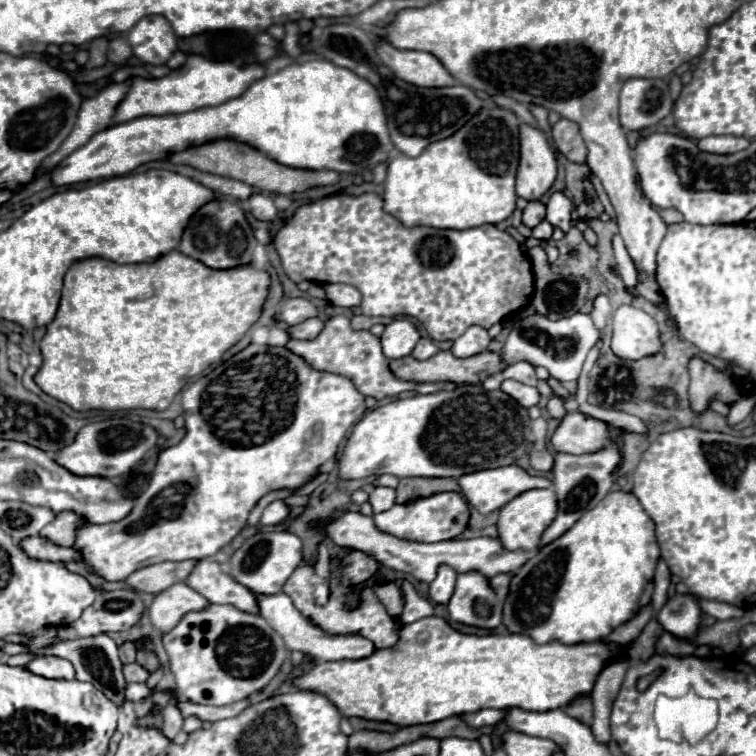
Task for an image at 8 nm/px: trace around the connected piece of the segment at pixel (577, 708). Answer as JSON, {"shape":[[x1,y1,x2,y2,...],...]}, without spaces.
{"shape":[[582,696,578,700,574,700,570,706,564,708,564,712,576,720,580,720,582,724,592,724,592,700,588,696]]}

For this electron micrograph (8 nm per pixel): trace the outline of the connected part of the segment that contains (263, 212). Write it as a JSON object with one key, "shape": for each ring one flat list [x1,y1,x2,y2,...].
{"shape":[[254,192,248,200,246,200,246,208,250,210,250,214,258,220,274,220,278,218,278,210,274,206,274,200,270,194,264,192]]}

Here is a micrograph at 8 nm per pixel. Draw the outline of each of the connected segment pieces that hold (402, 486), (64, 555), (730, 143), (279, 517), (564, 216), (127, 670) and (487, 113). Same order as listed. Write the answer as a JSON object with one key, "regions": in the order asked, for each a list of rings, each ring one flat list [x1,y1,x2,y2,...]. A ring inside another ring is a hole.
{"regions":[[[404,478,400,480,396,492,398,492,398,498,396,502,404,504,408,500,414,500,414,498,422,498,422,496,432,496,436,492,458,492,458,480,452,480,452,478]],[[30,536,18,542,18,546,34,560,48,560,48,562,82,562,80,552,74,546,58,546,42,536]],[[708,136,696,142,702,152,710,154,734,154,744,148,748,148,748,140,738,138,738,136]],[[274,500,274,502,270,502,266,508,264,508,264,514,262,514,262,520,260,520,260,524,262,526,276,526,276,524,280,524,286,516,290,514,290,508,286,506,286,502,284,500]],[[554,192,546,206,548,206,546,220,554,228,560,228,562,232,568,232,570,226,572,226,572,210,574,210,572,200,566,194,562,194,562,192]],[[134,662,134,664,126,664,124,666,124,676,126,676,128,682,146,682,148,676,150,676,150,672,146,668,142,668,140,664]],[[484,106,480,116,474,116,456,136,432,142,420,156,410,158,398,154,388,162,388,176,384,180,384,210,398,218,406,228,454,228,466,230,482,224,498,224,512,216,516,208,514,178,518,168,518,118,506,108]]]}

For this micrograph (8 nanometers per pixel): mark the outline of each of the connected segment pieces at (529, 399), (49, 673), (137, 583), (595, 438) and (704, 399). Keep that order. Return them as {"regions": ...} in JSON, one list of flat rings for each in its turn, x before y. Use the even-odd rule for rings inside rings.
{"regions":[[[504,380,502,382,502,390,508,392,508,396,512,396,520,406,524,408,530,408,530,406,536,406,538,400,540,400,540,394,536,388,532,386,526,386,526,384,520,384,516,380]],[[38,656,26,668,38,676,54,680,72,680,76,676,72,662,58,656]],[[182,560,182,562,158,562,148,568,136,570,126,578,126,584,138,592,162,592,176,582,184,582,198,560]],[[582,412,568,414,552,436,554,450,568,454,596,452,604,444,606,444,606,424]],[[700,358,690,360,688,374,690,374,690,386,688,386,690,408,696,414,706,412,712,398,718,398,728,406,740,400,738,386,724,372,714,370,710,364,702,362]]]}

